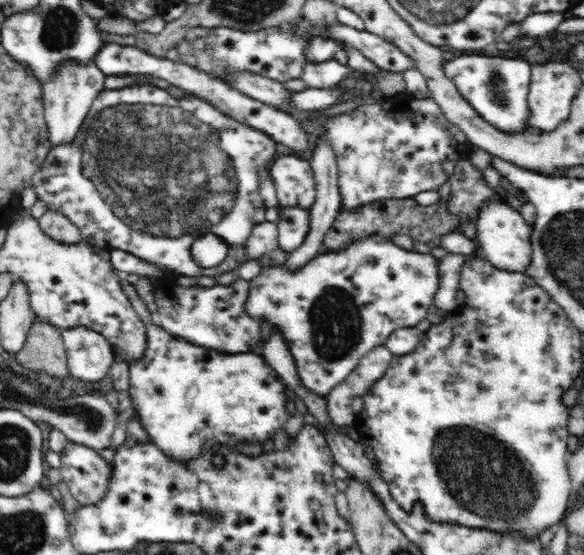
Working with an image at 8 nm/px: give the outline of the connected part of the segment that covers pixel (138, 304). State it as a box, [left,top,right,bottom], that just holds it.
[120,274,289,463]

